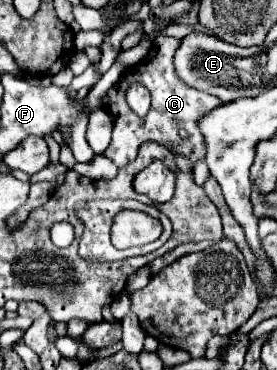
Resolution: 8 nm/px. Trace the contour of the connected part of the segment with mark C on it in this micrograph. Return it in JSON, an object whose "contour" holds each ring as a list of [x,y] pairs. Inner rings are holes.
{"contour":[[[158,36],[154,40],[150,52],[142,58],[142,62],[136,64],[130,74],[124,74],[102,98],[104,108],[114,116],[114,140],[110,142],[110,148],[104,152],[104,156],[110,158],[118,168],[132,162],[138,156],[138,148],[144,142],[158,142],[158,144],[166,146],[172,154],[186,156],[190,160],[190,166],[194,166],[198,160],[204,160],[204,156],[206,156],[206,142],[198,128],[198,120],[202,116],[206,116],[208,112],[212,112],[214,108],[222,106],[224,102],[212,94],[186,86],[186,82],[182,82],[178,78],[178,74],[174,70],[174,52],[178,50],[180,42],[182,42],[180,38]],[[134,82],[144,84],[152,94],[152,108],[150,108],[148,116],[144,116],[144,118],[138,118],[126,104],[126,90]],[[180,128],[184,128],[188,132],[186,138],[180,138],[180,134],[178,134]]]}

